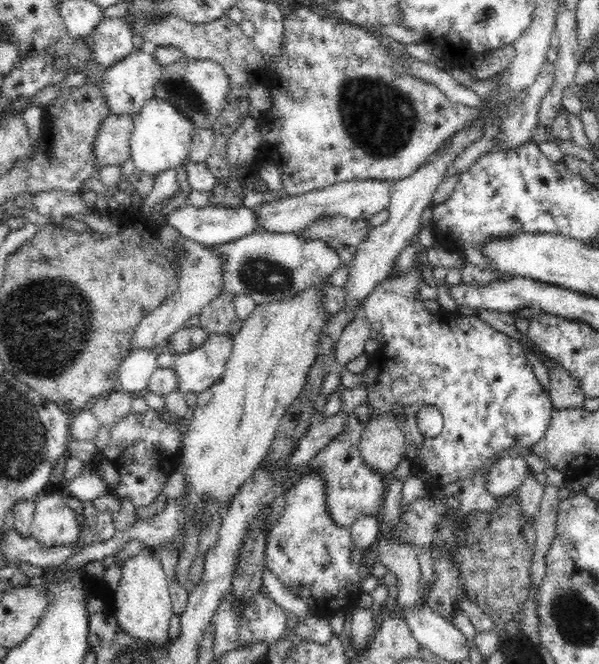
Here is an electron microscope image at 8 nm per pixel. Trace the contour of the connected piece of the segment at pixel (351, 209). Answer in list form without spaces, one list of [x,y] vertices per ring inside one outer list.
[[[388,180],[342,181],[298,196],[281,194],[281,200],[262,204],[254,208],[253,212],[259,216],[260,231],[279,234],[298,234],[325,216],[344,216],[350,221],[361,219],[367,222],[390,206],[392,184]]]

